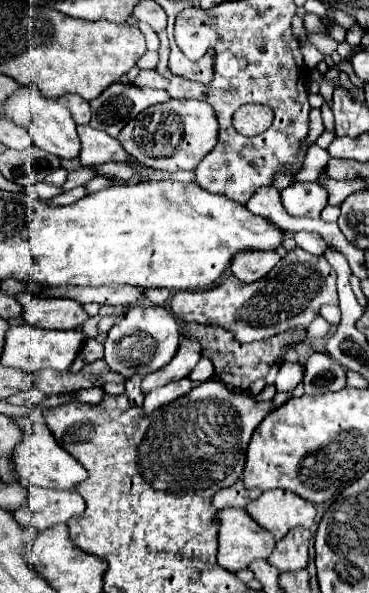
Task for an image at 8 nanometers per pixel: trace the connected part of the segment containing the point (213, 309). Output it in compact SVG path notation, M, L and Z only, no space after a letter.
M295 248L263 278L243 284L229 276L219 286L205 292L177 292L171 300L171 310L177 318L197 324L215 324L227 328L241 344L269 340L279 332L307 328L323 304L339 304L335 288L335 270L325 256L315 256L303 248Z

